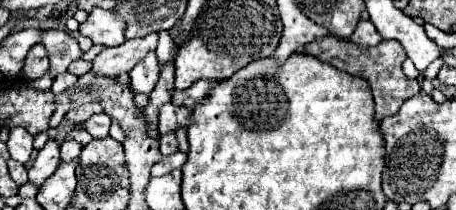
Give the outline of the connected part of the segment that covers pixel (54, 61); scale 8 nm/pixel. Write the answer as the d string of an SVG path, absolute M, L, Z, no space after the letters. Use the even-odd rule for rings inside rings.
M44 30L44 40L42 44L46 46L48 58L50 58L50 70L38 78L30 80L30 84L36 90L48 90L58 74L64 74L68 64L78 60L82 56L76 38L70 32L58 32L58 30Z

